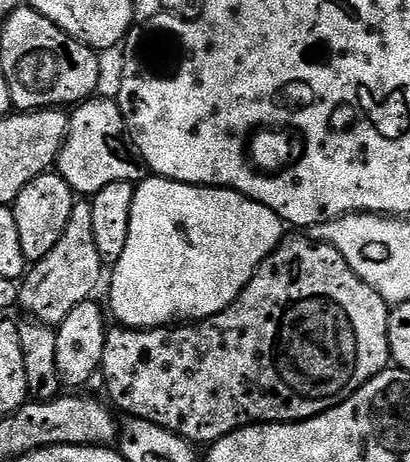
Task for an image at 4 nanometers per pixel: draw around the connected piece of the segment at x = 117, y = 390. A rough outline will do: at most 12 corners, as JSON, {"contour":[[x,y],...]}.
{"contour":[[284,239],[221,314],[115,326],[120,413],[196,446],[384,368],[389,306]]}

